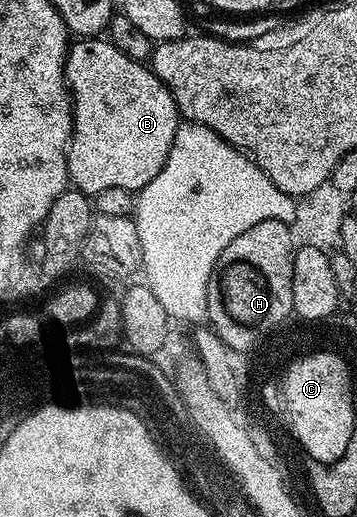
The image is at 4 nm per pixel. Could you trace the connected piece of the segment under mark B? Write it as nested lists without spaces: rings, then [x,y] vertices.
[[[83,37],[70,44],[65,68],[71,93],[71,142],[67,144],[67,173],[70,182],[84,195],[93,197],[101,189],[138,192],[165,165],[181,116],[169,89],[146,62],[130,59],[103,37]]]

